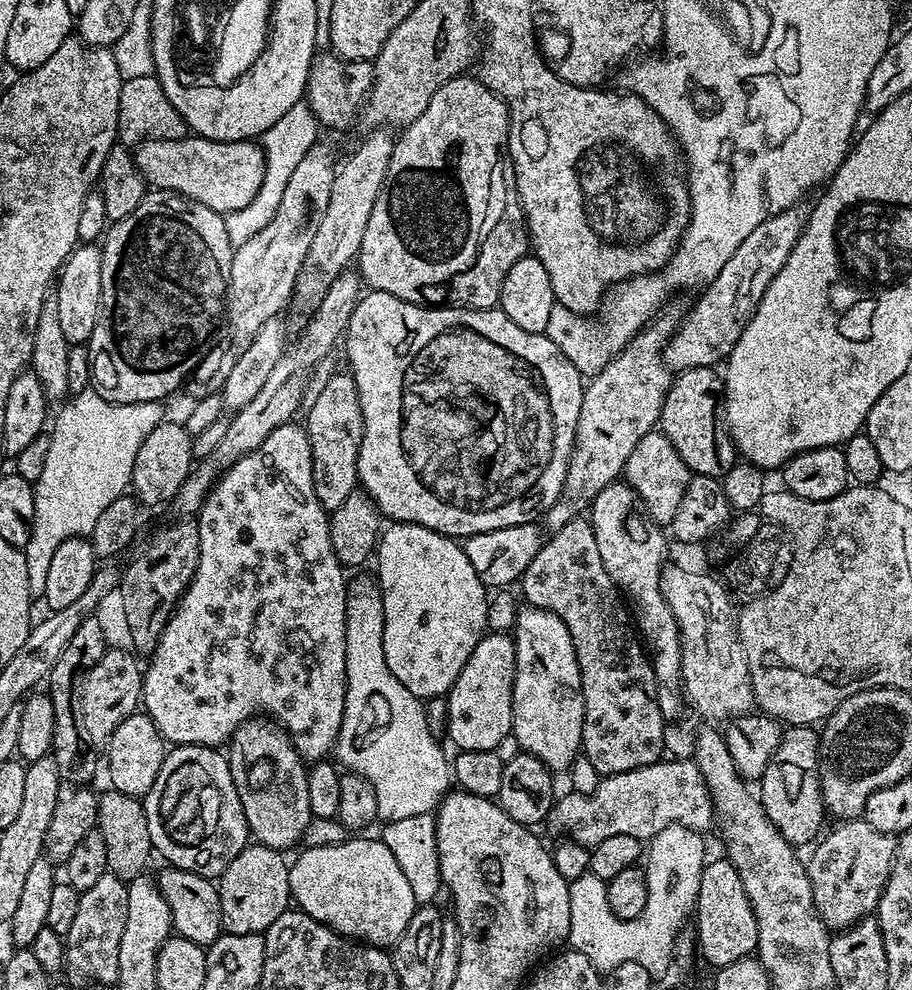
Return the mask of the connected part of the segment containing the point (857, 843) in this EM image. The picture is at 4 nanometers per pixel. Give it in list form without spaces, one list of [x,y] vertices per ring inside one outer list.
[[[862,818],[846,820],[837,825],[837,828],[828,837],[825,835],[811,849],[811,851],[813,850],[812,857],[807,857],[806,860],[810,886],[814,894],[816,915],[822,918],[822,922],[830,930],[848,928],[860,920],[871,917],[877,911],[880,895],[884,892],[885,882],[890,878],[890,870],[896,857],[896,836],[874,830]]]

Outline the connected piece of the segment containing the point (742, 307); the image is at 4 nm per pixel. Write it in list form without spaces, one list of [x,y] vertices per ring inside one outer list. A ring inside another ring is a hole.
[[[793,206],[766,218],[766,222],[754,229],[746,237],[746,242],[730,254],[730,262],[726,262],[726,266],[718,270],[718,278],[711,280],[699,293],[701,296],[696,305],[689,310],[688,316],[686,312],[680,327],[664,347],[664,362],[673,373],[691,368],[711,368],[727,359],[741,337],[744,325],[758,310],[762,294],[766,294],[770,282],[778,270],[782,270],[790,250],[794,250],[808,221],[808,213],[807,207]]]

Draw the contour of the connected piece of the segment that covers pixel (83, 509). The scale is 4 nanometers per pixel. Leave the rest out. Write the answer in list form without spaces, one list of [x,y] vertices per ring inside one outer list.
[[[95,390],[77,392],[63,401],[60,413],[50,424],[50,451],[46,453],[46,466],[42,478],[34,482],[34,522],[30,542],[26,542],[23,554],[26,558],[26,574],[30,574],[30,590],[34,594],[43,593],[46,586],[46,574],[50,571],[50,558],[54,550],[75,536],[87,537],[94,530],[94,524],[101,517],[102,510],[114,499],[129,491],[134,470],[134,458],[138,458],[138,446],[146,442],[146,434],[154,430],[165,419],[166,413],[156,402],[141,404],[119,404],[106,402]]]

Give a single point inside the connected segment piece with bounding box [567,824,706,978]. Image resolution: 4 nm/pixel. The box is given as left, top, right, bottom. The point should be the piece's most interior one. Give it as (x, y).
(676, 859)

